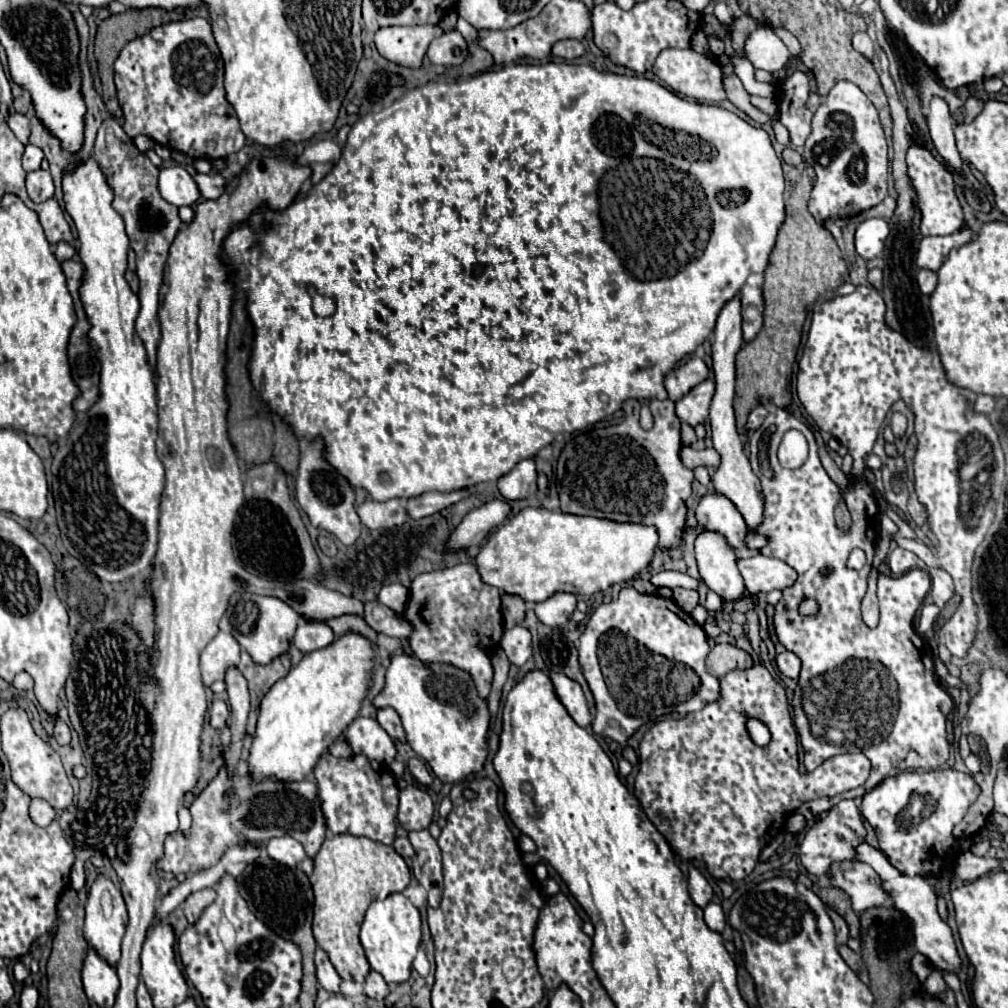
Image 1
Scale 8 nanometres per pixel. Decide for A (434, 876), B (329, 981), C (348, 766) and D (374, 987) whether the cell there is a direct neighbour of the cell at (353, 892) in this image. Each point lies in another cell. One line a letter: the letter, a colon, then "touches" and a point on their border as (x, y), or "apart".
A: touches (410, 869)
B: touches (331, 962)
C: touches (361, 836)
D: touches (366, 976)

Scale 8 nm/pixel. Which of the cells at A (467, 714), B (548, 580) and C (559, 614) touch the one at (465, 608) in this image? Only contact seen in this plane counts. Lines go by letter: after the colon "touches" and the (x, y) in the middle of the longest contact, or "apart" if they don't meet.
A: touches (453, 667)
B: touches (485, 582)
C: apart

